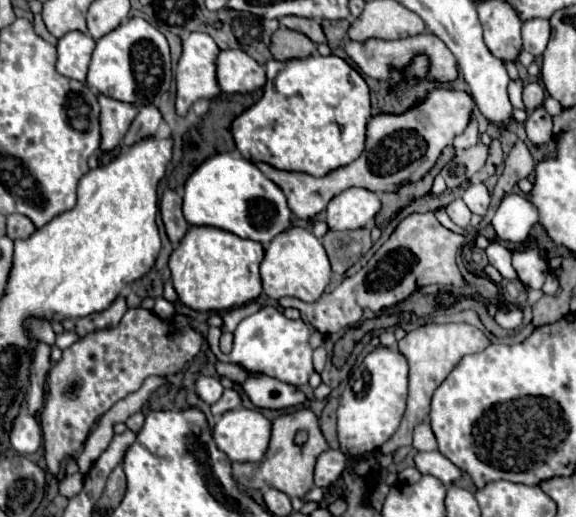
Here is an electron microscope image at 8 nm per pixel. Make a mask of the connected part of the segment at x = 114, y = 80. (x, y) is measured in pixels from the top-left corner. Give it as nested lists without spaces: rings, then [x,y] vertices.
[[[133,17],[133,19],[125,21],[115,31],[107,33],[103,39],[97,41],[97,47],[91,55],[91,63],[89,63],[89,69],[87,69],[85,85],[99,91],[101,95],[107,95],[107,97],[123,101],[123,103],[131,103],[135,107],[143,107],[143,105],[153,103],[155,97],[167,93],[169,87],[171,87],[171,57],[169,57],[167,39],[163,37],[161,31],[151,27],[145,19]]]

